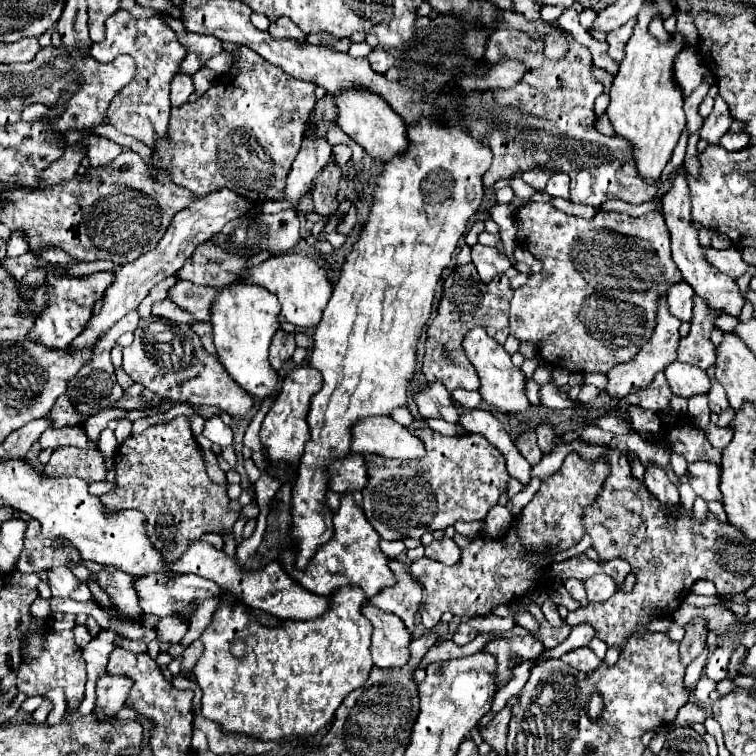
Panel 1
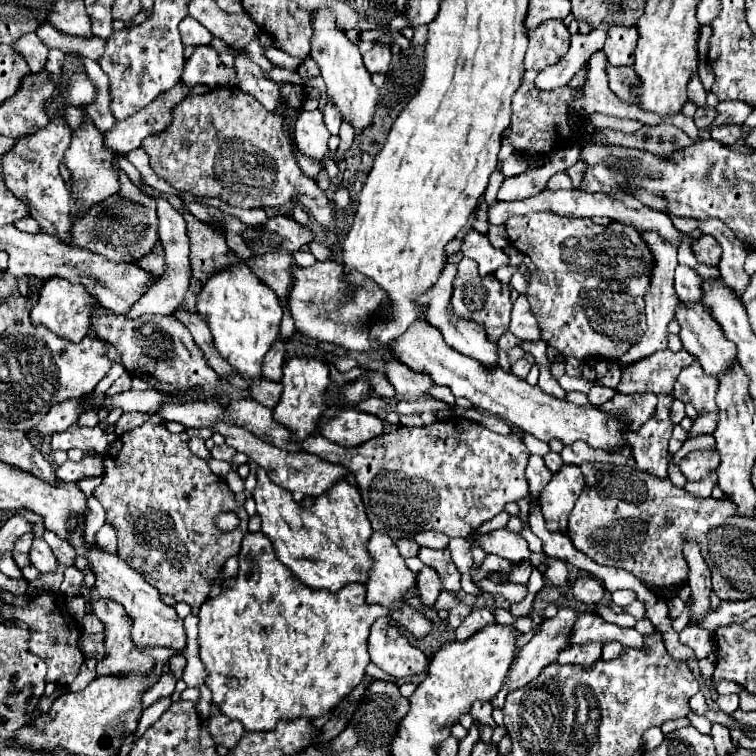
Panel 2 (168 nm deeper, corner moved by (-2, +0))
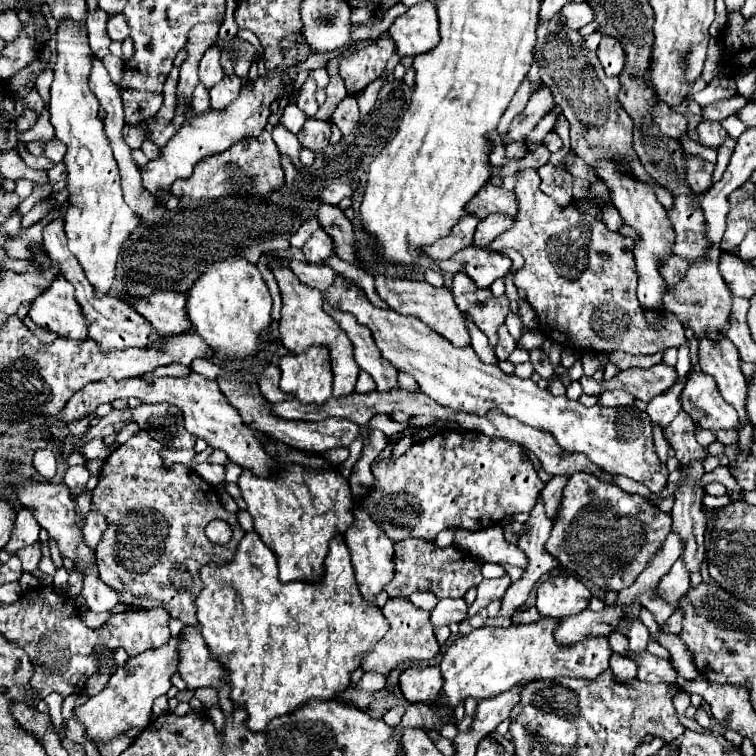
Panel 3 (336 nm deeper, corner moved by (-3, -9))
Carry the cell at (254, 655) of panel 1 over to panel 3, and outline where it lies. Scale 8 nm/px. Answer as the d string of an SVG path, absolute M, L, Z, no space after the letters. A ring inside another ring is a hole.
M246 533L244 539L240 541L238 545L238 551L234 553L234 561L228 563L226 567L204 567L200 571L200 579L204 583L204 589L202 593L198 595L196 599L196 617L198 617L198 623L200 623L200 631L206 639L206 645L210 649L210 653L220 661L220 665L224 667L224 681L228 683L230 687L230 701L234 707L244 707L244 711L248 713L244 725L250 729L250 731L264 731L266 725L274 719L274 717L282 717L282 715L288 715L300 707L304 707L304 703L312 701L312 699L318 699L318 701L332 701L336 699L336 695L340 695L340 691L344 691L344 687L350 687L352 685L352 673L356 669L360 669L360 663L364 659L364 655L368 651L372 651L372 645L378 643L378 639L384 637L384 633L388 631L388 621L386 617L382 615L380 607L374 607L374 603L366 603L358 591L358 583L354 579L354 569L352 569L352 563L350 563L350 553L348 553L348 547L344 543L344 539L338 535L332 539L330 543L330 551L328 551L328 557L326 557L326 563L324 563L324 581L320 585L312 585L312 583L302 583L302 581L294 581L294 583L288 583L288 585L282 585L278 581L278 565L276 565L276 555L262 543L262 539L258 537L258 533Z

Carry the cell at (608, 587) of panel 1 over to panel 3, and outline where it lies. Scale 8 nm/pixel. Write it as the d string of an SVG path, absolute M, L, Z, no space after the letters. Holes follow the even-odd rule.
M558 575L538 587L536 609L544 617L562 619L584 611L590 599L592 599L592 593L584 583L580 583L572 575L570 577Z

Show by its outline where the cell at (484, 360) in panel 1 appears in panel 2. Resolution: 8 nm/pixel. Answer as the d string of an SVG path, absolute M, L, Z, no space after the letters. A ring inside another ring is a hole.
M445 264L443 274L439 274L439 280L437 280L425 294L421 294L415 302L417 302L419 306L425 306L425 304L427 304L425 318L427 318L433 326L437 326L437 328L441 330L445 342L447 342L451 348L459 350L459 352L465 354L465 356L471 356L471 358L479 360L483 366L497 366L497 344L487 342L483 326L479 326L477 322L471 322L471 320L459 318L459 316L453 312L453 308L451 308L451 294L453 294L451 282L453 282L453 278L455 278L455 270L457 270L455 264Z

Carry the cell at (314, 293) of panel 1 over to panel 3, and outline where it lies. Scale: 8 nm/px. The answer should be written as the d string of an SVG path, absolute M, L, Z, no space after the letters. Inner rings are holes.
M336 277L332 287L326 289L324 299L332 305L338 307L340 311L352 313L360 325L366 325L372 331L374 343L380 349L380 355L384 361L388 361L392 367L398 371L404 371L416 379L420 389L432 397L436 403L450 407L454 411L464 411L464 413L474 413L474 415L486 415L490 409L500 409L508 417L516 417L520 423L530 425L542 433L550 433L556 443L560 445L562 451L572 451L572 453L584 453L592 463L596 463L600 469L616 475L626 475L634 481L644 483L652 493L660 493L666 483L668 483L668 469L658 461L658 455L654 451L654 441L652 441L652 427L650 427L650 417L646 411L640 411L638 407L584 407L578 401L570 401L566 397L554 397L550 391L540 389L536 383L530 379L520 379L518 375L506 375L500 371L498 365L486 365L478 359L472 347L452 347L448 339L444 339L440 333L436 333L432 327L428 327L424 321L420 321L414 315L400 315L392 309L380 309L370 303L362 287L354 281L348 281L344 277Z

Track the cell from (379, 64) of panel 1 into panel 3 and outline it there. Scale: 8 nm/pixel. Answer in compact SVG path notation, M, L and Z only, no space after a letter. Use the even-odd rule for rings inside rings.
M390 37L378 39L372 47L356 51L350 59L340 61L340 75L346 81L348 93L362 91L368 83L382 75L388 59L394 53L394 43Z

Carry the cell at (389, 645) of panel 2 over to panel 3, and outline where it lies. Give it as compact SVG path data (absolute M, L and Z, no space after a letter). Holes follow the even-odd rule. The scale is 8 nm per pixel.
M412 665L400 673L402 695L414 701L434 701L442 687L440 669L434 665Z

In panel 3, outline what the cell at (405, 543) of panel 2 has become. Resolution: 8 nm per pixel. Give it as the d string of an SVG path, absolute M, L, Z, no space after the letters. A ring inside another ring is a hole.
M404 539L402 543L394 545L394 563L396 563L396 575L394 579L384 587L384 591L390 597L410 597L418 589L428 589L436 593L438 599L442 597L464 597L466 591L472 585L478 585L484 577L480 573L480 563L466 555L466 551L460 551L450 545L446 549L434 547L434 543L424 539Z

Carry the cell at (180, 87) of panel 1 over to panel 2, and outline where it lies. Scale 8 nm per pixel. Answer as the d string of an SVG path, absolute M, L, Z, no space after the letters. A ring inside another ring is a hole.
M199 46L185 62L185 72L181 80L187 82L187 86L191 88L197 84L217 88L217 86L233 86L235 74L233 68L221 64L219 54L211 46Z

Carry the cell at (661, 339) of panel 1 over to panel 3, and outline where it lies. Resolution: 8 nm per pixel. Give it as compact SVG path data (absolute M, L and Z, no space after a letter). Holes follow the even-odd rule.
M602 163L598 167L594 167L594 171L604 179L604 183L608 185L608 189L612 191L612 203L616 205L616 209L620 211L622 219L626 225L630 225L632 229L638 231L638 241L634 243L634 259L636 259L636 271L638 271L638 299L640 305L644 309L644 317L646 323L650 327L660 327L664 321L664 313L658 311L662 307L662 299L668 291L668 285L660 273L662 261L668 259L668 255L672 255L672 247L674 247L674 239L676 233L672 231L672 223L668 219L666 209L660 205L660 201L656 199L654 191L650 187L646 187L640 181L634 181L632 177L618 177L616 175L616 167L610 163Z

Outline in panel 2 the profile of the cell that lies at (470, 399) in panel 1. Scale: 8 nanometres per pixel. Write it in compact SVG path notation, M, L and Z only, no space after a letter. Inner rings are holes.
M434 385L429 394L437 400L442 400L450 406L456 404L455 396L453 396L451 390L447 386Z

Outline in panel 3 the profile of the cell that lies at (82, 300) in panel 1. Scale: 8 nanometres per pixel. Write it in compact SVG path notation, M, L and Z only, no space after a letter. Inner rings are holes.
M64 277L54 279L52 285L32 301L28 315L38 327L56 333L62 339L88 339L88 323L74 299L72 285Z

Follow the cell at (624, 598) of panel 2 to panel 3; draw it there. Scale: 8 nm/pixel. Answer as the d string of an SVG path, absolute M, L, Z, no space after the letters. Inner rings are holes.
M678 559L672 565L672 569L668 571L668 575L664 575L664 579L660 579L660 587L656 587L656 595L660 599L664 599L664 603L668 603L670 607L676 607L680 603L680 599L684 599L688 587L690 587L690 575L684 569L682 561Z

